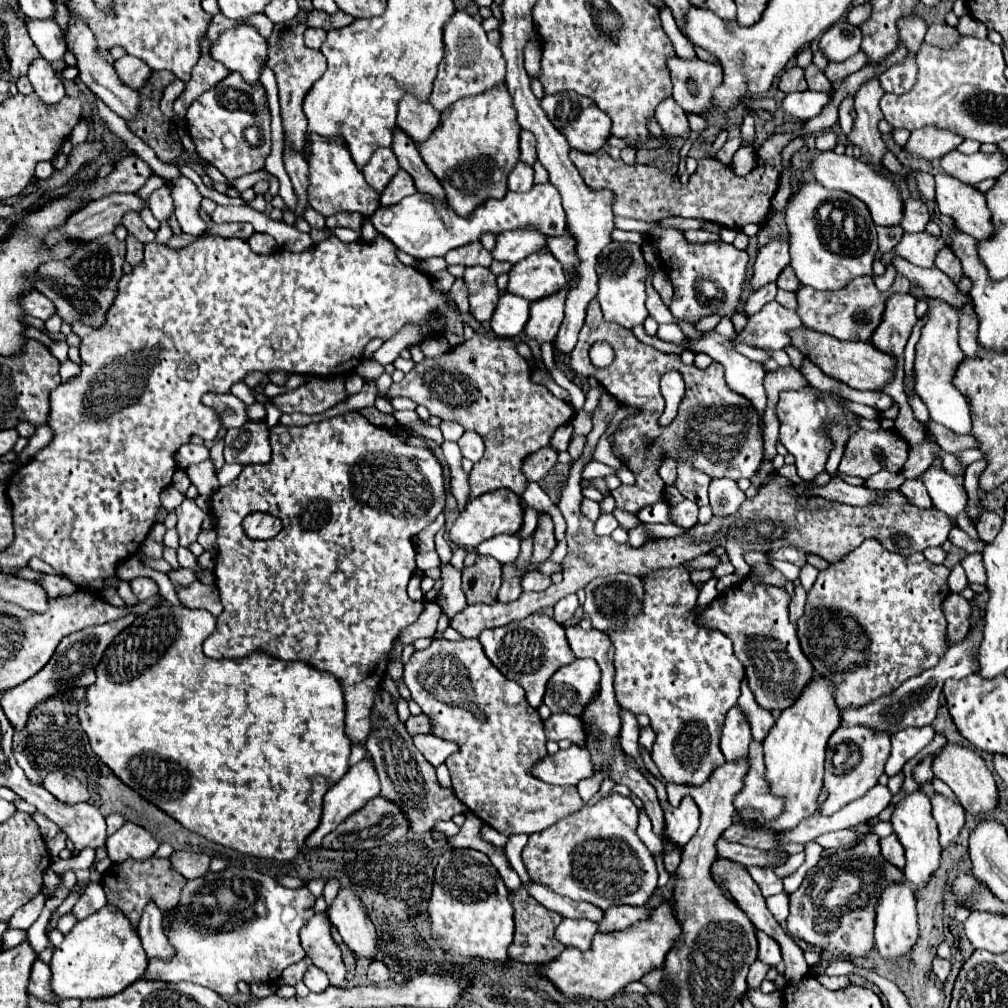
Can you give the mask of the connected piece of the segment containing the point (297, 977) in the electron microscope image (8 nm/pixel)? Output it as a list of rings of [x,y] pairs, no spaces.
[[[301,959],[299,963],[295,963],[295,965],[291,965],[291,967],[287,967],[285,971],[283,971],[283,981],[287,983],[287,985],[295,985],[297,981],[301,981],[301,977],[303,977],[303,973],[305,973],[305,969],[311,965],[311,961],[309,959]]]

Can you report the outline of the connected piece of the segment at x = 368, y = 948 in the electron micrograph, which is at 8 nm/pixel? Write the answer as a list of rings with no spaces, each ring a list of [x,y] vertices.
[[[339,889],[327,913],[343,941],[359,957],[373,959],[377,953],[377,933],[361,899],[351,889]]]

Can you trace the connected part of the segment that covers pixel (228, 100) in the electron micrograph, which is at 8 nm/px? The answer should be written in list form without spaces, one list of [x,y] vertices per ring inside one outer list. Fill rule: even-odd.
[[[229,73],[217,87],[205,91],[197,97],[187,111],[187,131],[195,141],[197,153],[215,165],[229,181],[235,181],[247,173],[255,173],[265,165],[265,159],[271,151],[271,113],[267,105],[267,93],[261,83],[247,83],[241,75]]]

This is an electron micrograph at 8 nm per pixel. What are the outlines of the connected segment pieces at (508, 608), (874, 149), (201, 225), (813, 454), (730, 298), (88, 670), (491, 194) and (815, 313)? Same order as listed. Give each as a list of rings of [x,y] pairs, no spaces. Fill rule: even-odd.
[[[605,393],[599,401],[599,407],[595,409],[593,417],[593,431],[587,435],[587,443],[583,449],[581,459],[577,459],[569,471],[567,487],[561,493],[559,501],[559,511],[563,513],[567,521],[567,545],[569,553],[563,559],[563,581],[559,585],[551,585],[545,591],[539,593],[523,593],[519,599],[501,603],[495,601],[491,605],[467,605],[463,611],[459,611],[455,617],[451,617],[449,625],[463,635],[465,639],[469,637],[479,637],[483,629],[489,627],[501,627],[511,621],[519,621],[529,617],[531,613],[537,613],[549,605],[555,605],[561,597],[575,593],[577,589],[583,589],[591,579],[595,577],[607,577],[607,575],[617,575],[617,573],[631,573],[631,575],[647,575],[649,571],[655,571],[657,567],[679,567],[685,561],[691,561],[699,555],[705,555],[717,547],[723,547],[735,565],[735,573],[739,579],[745,579],[749,575],[749,565],[743,561],[743,553],[747,551],[775,551],[781,547],[797,547],[803,549],[805,553],[813,553],[823,557],[829,563],[841,561],[849,551],[857,549],[865,539],[877,539],[887,551],[899,553],[899,555],[909,555],[923,551],[925,547],[941,545],[949,531],[951,531],[951,521],[949,517],[939,511],[939,509],[917,509],[913,505],[869,505],[869,507],[849,507],[845,503],[825,503],[823,499],[805,499],[805,497],[795,497],[791,493],[791,481],[775,475],[773,483],[765,485],[759,489],[759,493],[751,499],[747,499],[737,513],[729,517],[713,517],[707,523],[697,523],[683,535],[671,537],[671,539],[653,539],[643,543],[641,547],[631,547],[629,543],[617,543],[611,537],[599,537],[595,535],[593,523],[581,513],[581,501],[583,493],[579,487],[581,481],[581,471],[583,467],[593,459],[593,449],[607,429],[607,421],[615,415],[617,411],[617,399],[613,399],[609,393]]]
[[[873,77],[865,81],[857,93],[855,93],[855,111],[857,117],[853,121],[853,131],[847,135],[849,143],[859,145],[863,151],[863,157],[881,169],[881,157],[885,153],[885,143],[879,133],[879,121],[883,119],[879,101],[883,97],[883,91],[879,87],[879,79]]]
[[[185,175],[173,179],[171,181],[171,197],[175,203],[175,217],[183,233],[189,233],[195,237],[207,233],[209,227],[197,213],[203,197],[199,195],[195,183],[191,179],[187,179]]]
[[[811,385],[799,389],[799,391],[781,391],[779,393],[779,403],[777,403],[777,415],[781,421],[781,435],[779,441],[787,447],[787,451],[795,457],[795,467],[797,475],[803,481],[813,481],[825,467],[825,461],[829,457],[829,451],[833,449],[829,437],[825,435],[825,425],[829,421],[839,421],[843,423],[851,433],[859,429],[857,425],[857,415],[849,413],[845,407],[841,407],[841,401],[833,393],[823,393],[813,389]]]
[[[653,229],[651,231],[653,237],[657,237],[657,249],[659,249],[659,257],[661,257],[661,265],[665,267],[675,295],[671,301],[671,313],[677,319],[685,319],[689,323],[695,323],[699,317],[703,315],[711,315],[715,313],[713,309],[703,307],[703,303],[699,301],[699,293],[695,289],[699,279],[709,279],[717,285],[717,289],[721,291],[721,303],[717,303],[717,309],[721,309],[719,313],[731,313],[731,309],[735,309],[739,305],[739,295],[745,283],[745,273],[747,273],[747,253],[735,249],[733,245],[727,245],[723,241],[711,241],[711,243],[689,243],[685,241],[683,233],[677,229]]]
[[[129,613],[117,621],[111,621],[107,625],[95,625],[95,627],[85,627],[73,635],[67,635],[55,655],[49,659],[49,663],[37,673],[33,675],[33,679],[27,679],[25,683],[21,683],[15,689],[5,691],[5,695],[1,697],[1,707],[5,711],[5,715],[9,717],[9,721],[13,723],[13,727],[23,727],[25,719],[29,717],[29,711],[37,705],[43,703],[45,699],[49,699],[49,695],[57,695],[57,691],[65,691],[69,687],[89,687],[95,679],[95,667],[105,651],[105,647],[125,629],[129,627],[129,623],[135,621],[135,613]]]
[[[505,85],[497,87],[497,91],[485,91],[485,95],[475,95],[469,99],[459,99],[449,107],[449,111],[441,113],[441,121],[437,131],[417,147],[419,155],[439,179],[443,189],[447,191],[447,199],[451,209],[461,215],[469,217],[477,205],[487,199],[503,199],[507,193],[507,175],[519,161],[519,133],[521,125],[517,123],[517,113],[513,111],[513,101],[509,99],[509,91]]]
[[[869,275],[853,279],[847,287],[837,289],[837,291],[817,291],[813,287],[801,287],[797,291],[797,301],[799,301],[797,315],[801,317],[805,327],[809,327],[813,331],[827,333],[827,335],[833,335],[843,341],[869,341],[873,331],[881,323],[887,299],[893,293],[907,293],[909,287],[911,287],[911,283],[903,275],[895,275],[891,289],[883,291],[883,293],[877,291],[877,287]]]

